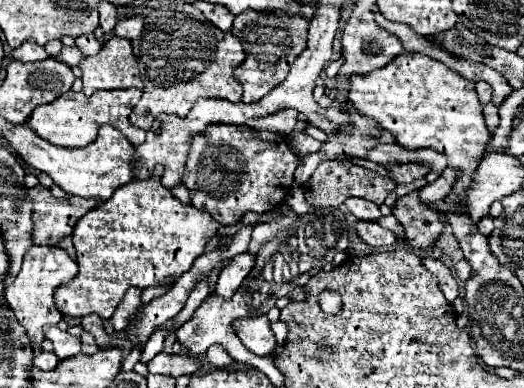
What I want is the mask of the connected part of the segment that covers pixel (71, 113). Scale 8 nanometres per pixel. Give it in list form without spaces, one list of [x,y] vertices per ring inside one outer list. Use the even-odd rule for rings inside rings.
[[[140,89],[98,91],[92,97],[86,97],[82,91],[78,91],[78,93],[68,91],[66,95],[58,97],[50,105],[38,105],[38,109],[34,109],[34,113],[30,115],[30,121],[26,121],[26,125],[30,129],[34,129],[34,133],[42,135],[48,143],[68,147],[68,149],[90,145],[98,135],[98,127],[104,125],[104,123],[122,131],[132,145],[142,145],[146,133],[140,131],[140,129],[134,129],[128,121],[130,113],[132,113],[132,107],[138,101],[140,101]]]

